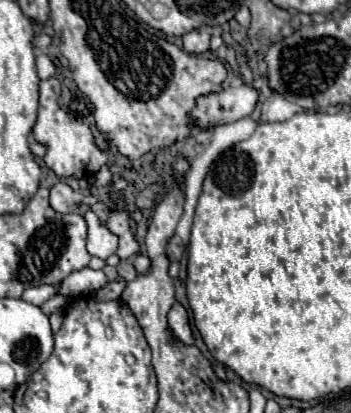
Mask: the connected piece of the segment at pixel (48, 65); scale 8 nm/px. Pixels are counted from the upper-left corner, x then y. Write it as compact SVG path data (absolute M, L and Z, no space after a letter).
M45 54L37 56L37 70L39 70L41 80L47 80L47 78L55 76L55 64Z

